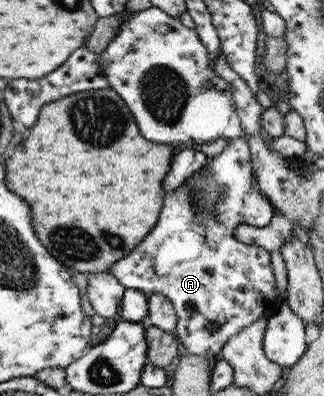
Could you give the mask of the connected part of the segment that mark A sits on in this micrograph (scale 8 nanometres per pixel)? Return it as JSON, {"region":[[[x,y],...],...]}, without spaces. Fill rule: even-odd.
{"region":[[[244,138],[229,140],[229,143],[221,153],[208,157],[208,161],[202,166],[201,174],[207,178],[213,176],[224,192],[222,192],[221,202],[217,202],[214,210],[198,210],[192,188],[187,185],[187,181],[180,184],[176,190],[169,192],[165,196],[165,204],[160,212],[157,224],[153,227],[153,232],[147,236],[131,251],[129,256],[119,259],[109,272],[117,277],[117,280],[126,289],[138,289],[148,297],[151,294],[162,294],[169,298],[173,304],[178,318],[174,333],[179,338],[179,343],[185,347],[189,354],[197,356],[210,356],[219,354],[225,344],[233,339],[247,326],[251,326],[255,320],[261,316],[273,316],[282,305],[283,300],[279,297],[276,289],[276,280],[271,266],[271,254],[261,246],[249,246],[239,242],[233,236],[233,229],[239,223],[247,223],[255,226],[265,226],[273,218],[274,208],[269,200],[266,200],[255,186],[255,174],[253,174],[253,164],[251,164],[251,150]],[[216,322],[218,327],[210,330],[208,326]]]}

